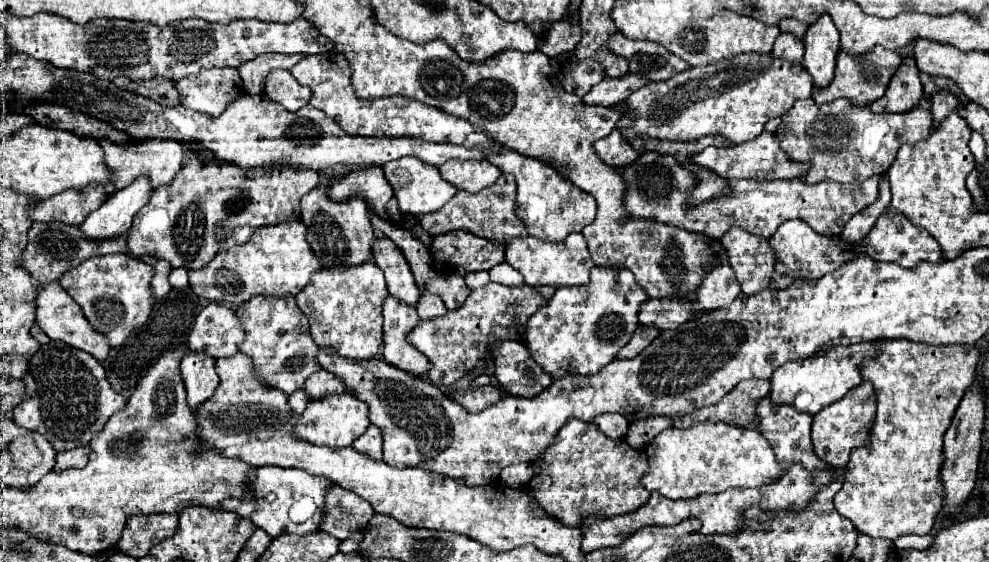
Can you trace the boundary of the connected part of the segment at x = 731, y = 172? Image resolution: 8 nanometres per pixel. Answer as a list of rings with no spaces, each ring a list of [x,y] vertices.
[[[762,131],[762,135],[758,135],[758,139],[734,145],[734,147],[706,147],[702,153],[692,157],[694,163],[698,163],[700,167],[706,167],[710,171],[714,171],[716,175],[724,177],[724,179],[794,179],[794,177],[802,177],[808,173],[810,165],[808,163],[796,163],[792,161],[782,149],[780,149],[780,141],[776,139],[774,133]]]

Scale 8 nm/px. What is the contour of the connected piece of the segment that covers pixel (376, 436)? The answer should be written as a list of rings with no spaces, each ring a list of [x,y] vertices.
[[[370,425],[364,435],[360,435],[352,447],[372,459],[382,459],[382,431],[376,425]]]

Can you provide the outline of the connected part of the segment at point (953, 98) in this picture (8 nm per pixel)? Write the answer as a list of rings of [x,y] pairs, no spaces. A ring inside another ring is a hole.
[[[938,91],[932,95],[932,115],[934,115],[934,123],[940,123],[944,119],[944,115],[948,115],[950,111],[954,111],[960,105],[958,95],[954,95],[952,91]]]

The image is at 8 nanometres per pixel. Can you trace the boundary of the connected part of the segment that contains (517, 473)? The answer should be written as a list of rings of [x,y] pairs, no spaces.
[[[518,463],[518,465],[510,465],[510,467],[502,469],[500,481],[512,489],[524,489],[530,481],[530,475],[532,475],[532,465],[530,463]]]

